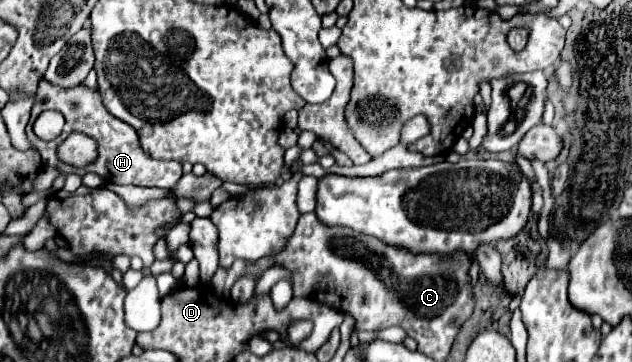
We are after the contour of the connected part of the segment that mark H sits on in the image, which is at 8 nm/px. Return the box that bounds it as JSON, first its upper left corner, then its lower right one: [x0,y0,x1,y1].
[27,79,181,191]

